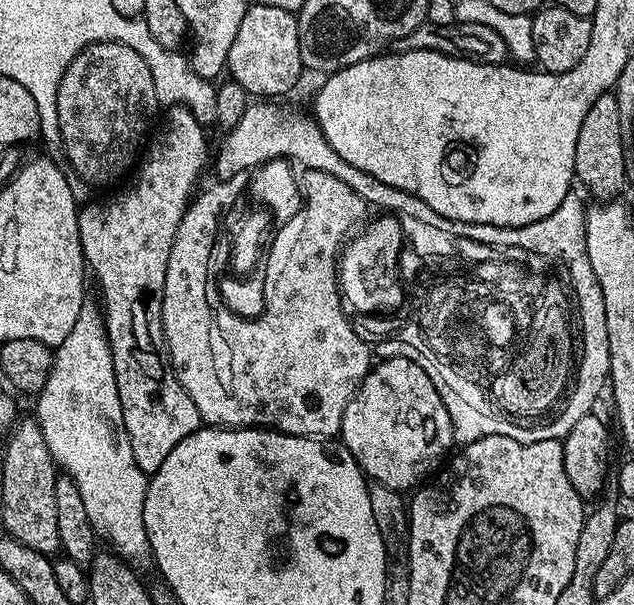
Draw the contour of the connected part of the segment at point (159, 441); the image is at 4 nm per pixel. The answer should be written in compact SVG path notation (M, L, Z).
M171 106L165 111L165 114L166 119L163 120L162 127L159 128L158 135L155 136L154 143L151 144L150 151L146 154L146 163L142 167L140 167L141 165L137 167L137 170L139 169L138 179L135 180L134 187L124 191L123 194L116 195L115 198L108 199L107 202L100 203L99 206L86 204L78 211L78 231L80 232L82 255L86 257L89 273L92 275L93 281L94 278L98 281L98 290L102 293L100 309L106 319L106 338L110 342L110 351L114 361L116 388L120 396L120 408L124 412L124 428L128 432L128 444L132 444L132 456L136 456L138 469L145 472L147 476L158 471L160 464L164 464L164 460L168 457L168 452L172 452L172 448L176 448L176 444L180 444L180 440L184 440L184 436L196 432L203 425L200 412L196 412L196 404L192 404L188 392L184 392L184 388L178 383L177 376L174 375L173 368L170 367L166 337L162 331L162 289L164 288L164 276L168 272L168 256L172 252L172 240L176 240L176 228L180 228L180 220L184 216L187 206L195 197L194 185L197 184L198 177L201 176L202 169L206 166L207 131L197 122L196 116L190 111L189 106Z

